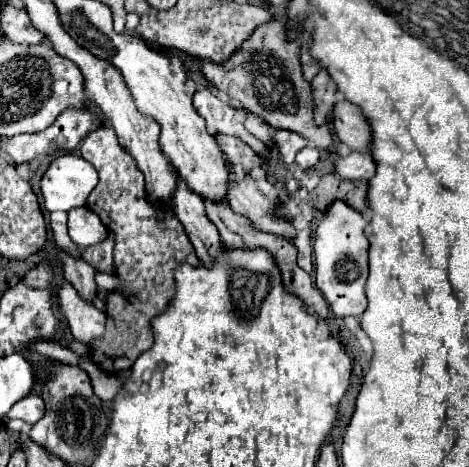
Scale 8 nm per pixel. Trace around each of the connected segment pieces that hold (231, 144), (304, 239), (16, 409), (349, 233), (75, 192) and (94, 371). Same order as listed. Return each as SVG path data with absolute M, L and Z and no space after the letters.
M216 135L216 139L220 141L220 149L226 155L226 161L230 165L242 165L242 169L248 173L254 167L260 167L262 159L240 139L236 137L228 137L228 135Z
M304 227L302 231L298 231L292 239L292 243L298 249L298 265L304 271L312 271L312 227Z
M38 393L26 395L8 411L8 419L22 419L30 425L34 425L42 415L44 415L44 401Z
M342 201L332 203L326 211L326 219L316 223L314 237L316 287L322 291L334 317L362 315L366 311L364 285L368 279L368 239L364 237L364 227L366 219Z
M64 153L52 159L42 175L40 193L48 211L70 211L84 207L88 193L96 187L98 173L81 156Z
M80 359L78 365L88 373L94 393L101 400L112 401L116 393L122 388L123 384L120 383L114 375L108 375L100 371L98 367L90 361Z

